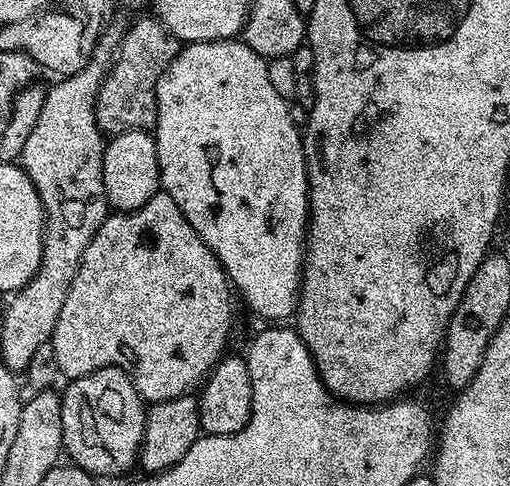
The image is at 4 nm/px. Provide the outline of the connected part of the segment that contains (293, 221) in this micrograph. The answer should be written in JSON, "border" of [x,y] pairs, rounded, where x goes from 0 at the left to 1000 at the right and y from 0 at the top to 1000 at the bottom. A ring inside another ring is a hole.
{"border":[[[476,80],[414,82],[412,86],[388,86],[386,91],[363,88],[353,107],[333,128],[333,136],[310,160],[306,179],[306,261],[302,286],[306,315],[310,317],[310,342],[314,344],[314,385],[320,393],[349,416],[357,440],[380,465],[380,473],[412,506],[412,514],[427,531],[427,539],[439,551],[447,568],[447,582],[475,615],[486,623],[494,642],[504,642],[518,663],[557,663],[580,640],[588,605],[588,572],[596,566],[596,512],[600,508],[600,471],[604,467],[604,335],[596,323],[596,282],[590,265],[580,263],[573,249],[573,230],[567,208],[537,185],[529,171],[525,150],[525,126],[508,115],[490,95],[482,95]]]}

